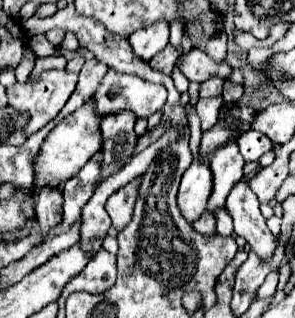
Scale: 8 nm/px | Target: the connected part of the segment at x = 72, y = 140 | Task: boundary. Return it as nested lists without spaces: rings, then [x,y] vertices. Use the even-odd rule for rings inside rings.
[[[88,100],[84,106],[80,106],[76,112],[72,112],[68,118],[64,118],[44,140],[40,154],[36,156],[36,184],[42,186],[60,186],[72,174],[78,174],[80,168],[102,150],[104,138],[100,130],[100,114],[96,112],[96,102]]]

